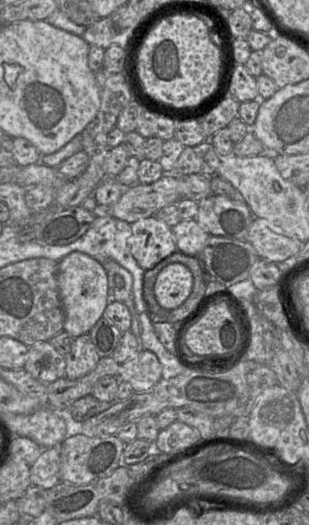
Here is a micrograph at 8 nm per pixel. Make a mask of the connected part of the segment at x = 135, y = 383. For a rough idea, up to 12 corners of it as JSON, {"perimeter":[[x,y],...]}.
{"perimeter":[[140,349],[118,378],[145,392],[162,378],[157,356]]}

